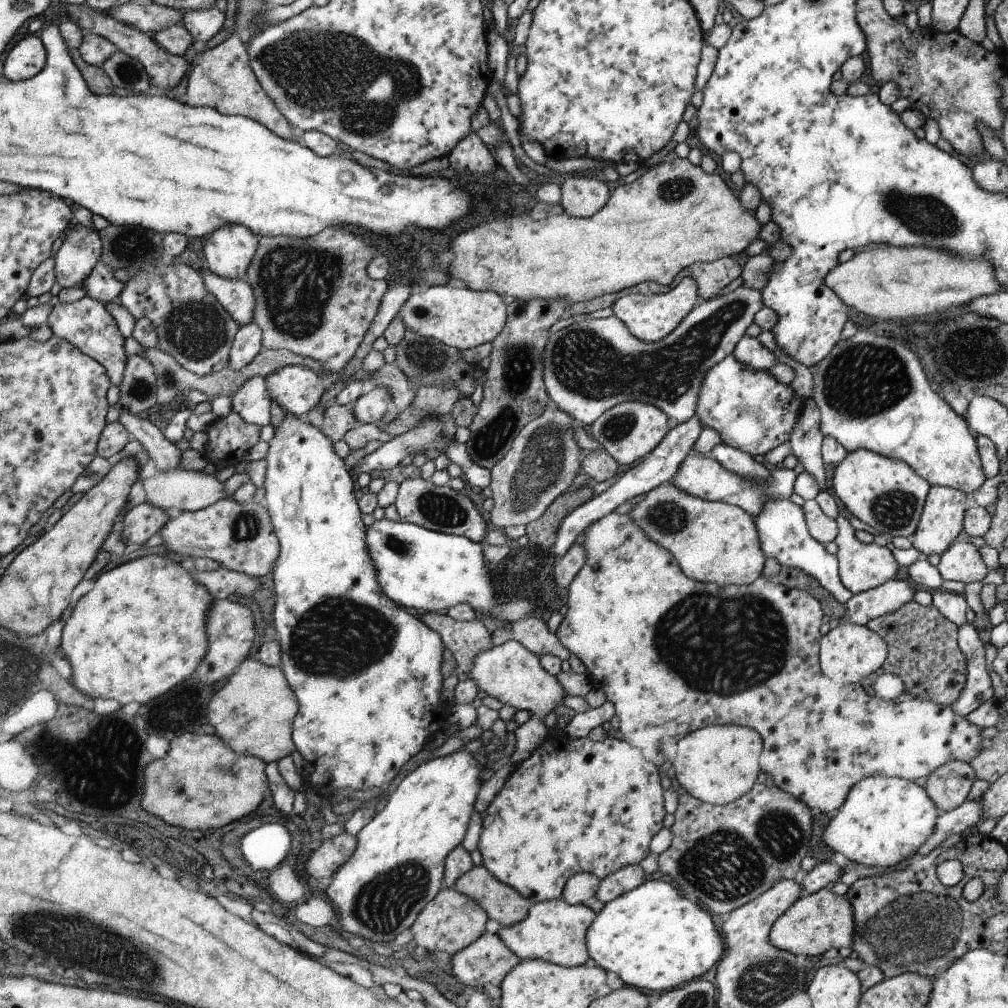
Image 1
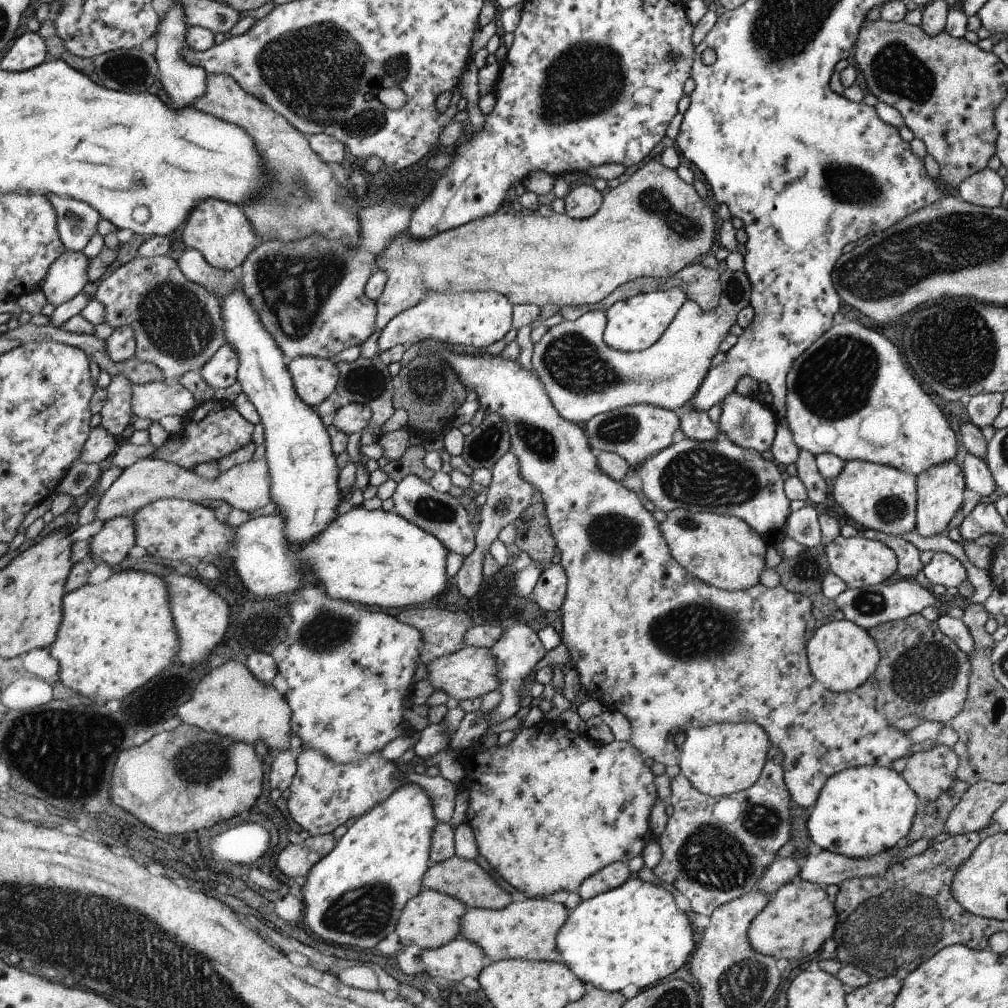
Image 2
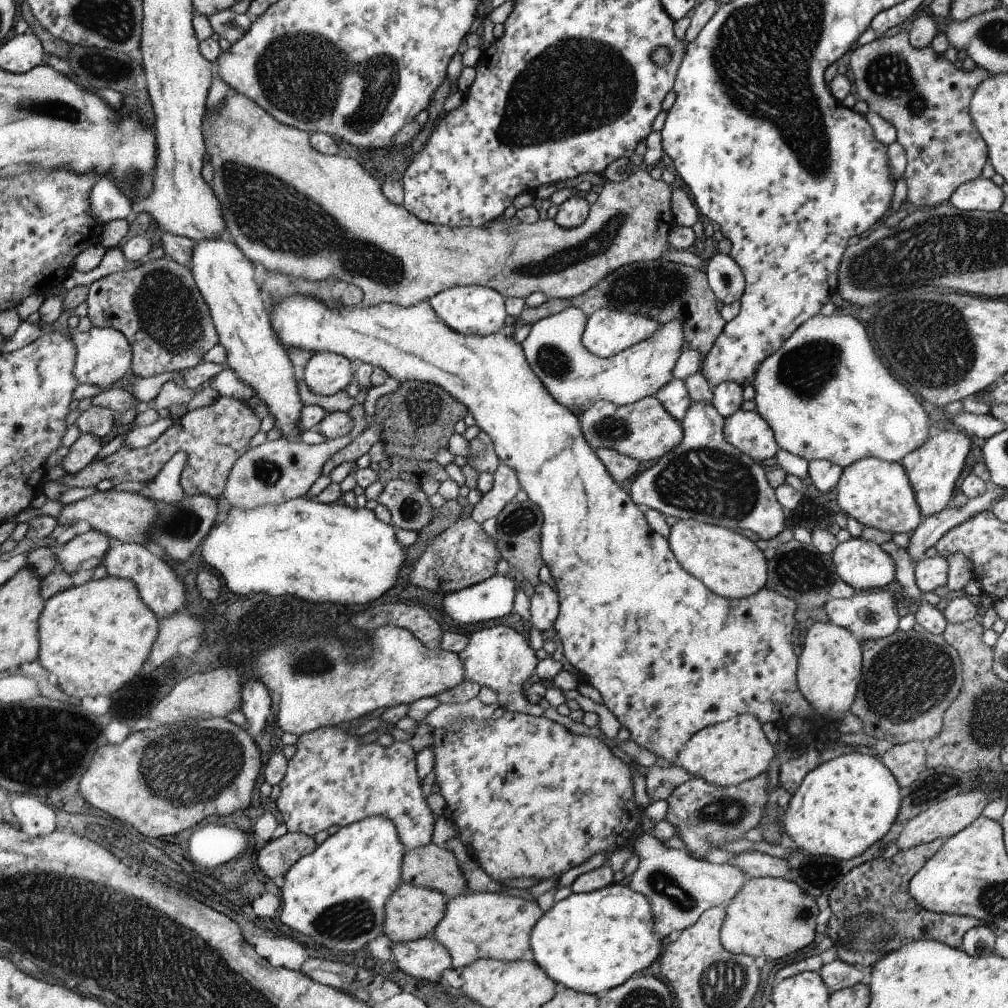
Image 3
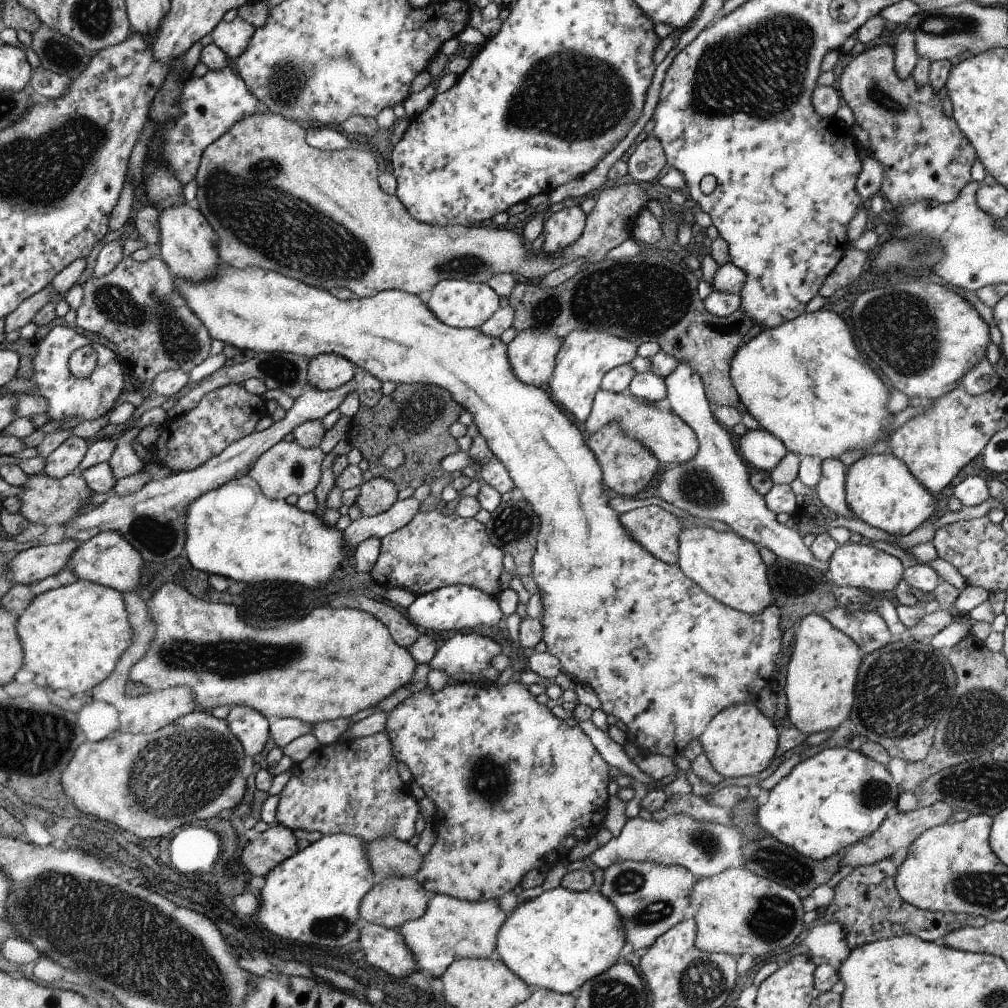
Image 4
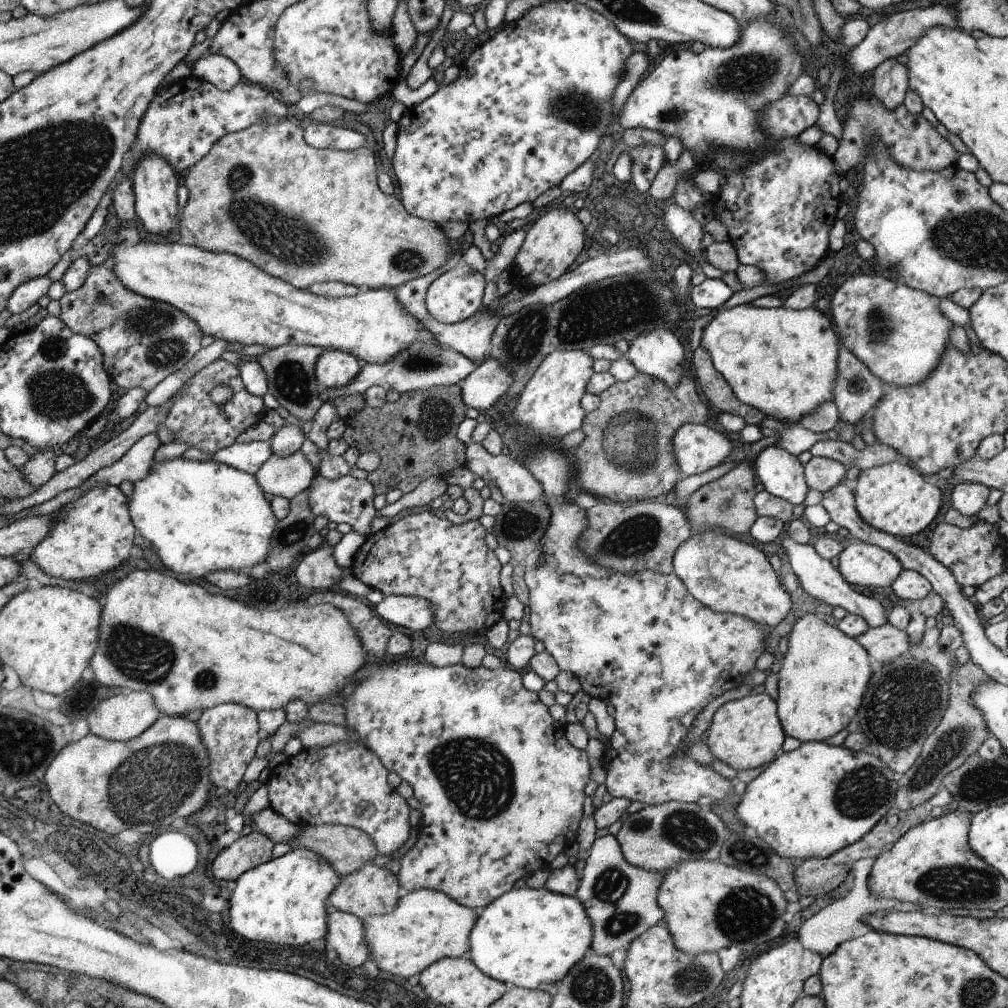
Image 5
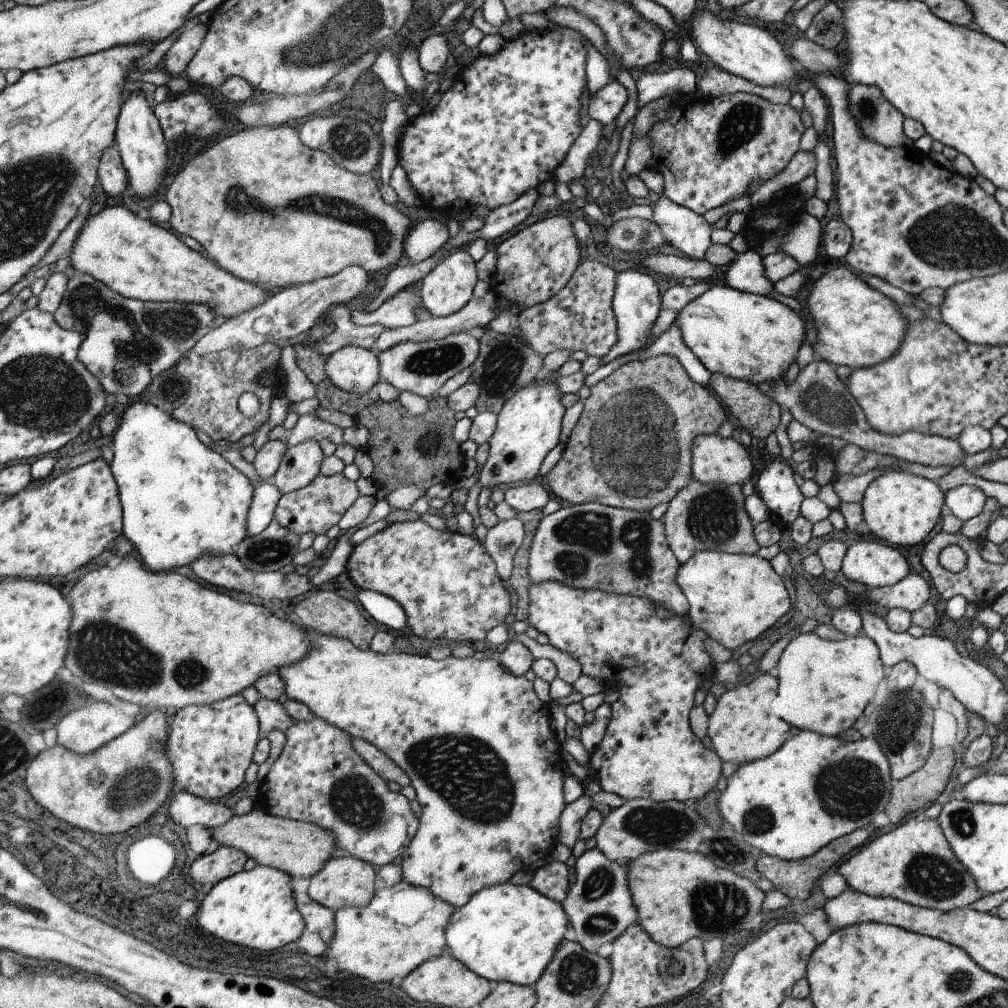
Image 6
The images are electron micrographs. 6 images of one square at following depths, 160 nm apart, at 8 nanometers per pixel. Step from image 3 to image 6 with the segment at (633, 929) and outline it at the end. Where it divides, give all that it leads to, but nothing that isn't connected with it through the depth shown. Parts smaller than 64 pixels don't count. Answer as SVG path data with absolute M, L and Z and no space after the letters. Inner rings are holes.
M504 883L480 890L466 905L457 907L447 927L448 952L476 974L494 984L508 981L517 985L536 985L550 966L564 938L569 936L569 920L562 903L534 890L530 885Z

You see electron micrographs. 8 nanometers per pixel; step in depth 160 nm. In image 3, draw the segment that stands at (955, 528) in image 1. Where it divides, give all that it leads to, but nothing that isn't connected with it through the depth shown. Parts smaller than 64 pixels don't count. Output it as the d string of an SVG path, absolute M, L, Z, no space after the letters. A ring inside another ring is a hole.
M934 429L931 437L924 445L907 454L901 460L900 463L907 472L916 502L924 519L934 516L934 514L938 514L950 506L954 488L956 488L956 480L960 478L964 464L966 464L970 444L970 439L962 431L957 432L956 429L952 429L942 432Z

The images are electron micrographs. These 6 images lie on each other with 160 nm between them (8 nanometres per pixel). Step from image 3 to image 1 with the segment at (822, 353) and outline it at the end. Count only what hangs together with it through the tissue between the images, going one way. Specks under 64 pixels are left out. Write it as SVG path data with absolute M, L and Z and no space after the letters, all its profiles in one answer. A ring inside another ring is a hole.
M858 330L852 338L840 340L830 348L828 356L822 358L811 373L814 386L809 399L820 410L822 436L832 436L847 453L864 448L892 460L902 460L931 486L958 488L968 497L987 480L978 456L976 435L930 386L921 362L910 346Z

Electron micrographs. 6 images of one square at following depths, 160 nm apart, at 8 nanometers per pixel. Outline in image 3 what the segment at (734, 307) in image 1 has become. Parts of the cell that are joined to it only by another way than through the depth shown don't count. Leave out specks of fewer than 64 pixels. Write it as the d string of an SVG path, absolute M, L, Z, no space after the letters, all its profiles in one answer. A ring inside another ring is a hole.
M717 254L705 266L709 285L717 300L724 305L739 302L745 291L745 276L736 261L728 254ZM576 307L567 308L562 312L535 322L527 338L521 342L525 357L532 370L538 375L538 378L541 378L546 388L550 390L550 394L562 406L570 410L574 410L574 408L576 410L580 410L580 408L588 409L598 401L608 401L616 406L632 405L633 402L646 397L654 397L661 388L664 388L664 385L674 379L672 370L674 370L674 366L676 366L676 362L678 362L678 358L683 352L681 345L685 342L685 336L683 335L685 324L682 319L672 319L665 322L649 339L608 358L599 357L585 347L582 335L586 330L588 319L589 317L584 314L583 310Z

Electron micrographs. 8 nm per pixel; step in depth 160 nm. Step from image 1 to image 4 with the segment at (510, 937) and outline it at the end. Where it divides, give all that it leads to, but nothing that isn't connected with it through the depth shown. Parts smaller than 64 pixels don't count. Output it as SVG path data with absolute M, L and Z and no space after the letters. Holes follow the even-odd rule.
M432 895L424 917L403 923L396 929L413 950L419 970L434 972L440 977L454 961L461 958L488 959L495 956L497 937L509 914L500 908L497 898L487 901L467 901L450 895Z

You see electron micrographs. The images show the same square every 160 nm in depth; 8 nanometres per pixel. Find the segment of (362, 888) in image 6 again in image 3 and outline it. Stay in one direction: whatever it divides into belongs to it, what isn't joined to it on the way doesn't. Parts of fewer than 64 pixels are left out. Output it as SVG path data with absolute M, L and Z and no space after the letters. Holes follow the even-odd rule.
M402 883L386 906L386 936L390 938L392 943L420 941L421 938L431 936L445 918L447 902L441 891Z

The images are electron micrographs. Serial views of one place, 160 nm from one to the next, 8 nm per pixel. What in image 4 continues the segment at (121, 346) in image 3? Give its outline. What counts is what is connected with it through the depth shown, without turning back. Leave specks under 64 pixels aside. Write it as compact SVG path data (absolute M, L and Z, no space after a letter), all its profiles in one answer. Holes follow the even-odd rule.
M59 325L54 327L44 339L39 340L37 349L38 353L34 360L34 376L31 379L34 379L39 384L38 392L48 401L50 411L45 416L52 416L52 418L54 418L53 421L55 421L64 420L64 418L75 414L73 419L77 416L82 416L84 420L91 420L104 416L104 414L114 407L118 396L120 396L122 390L124 390L124 372L122 372L120 362L114 360L114 352L112 352L108 346L104 346L104 344L100 344L100 342L88 338L86 334L80 334L80 332L76 332L72 328ZM84 346L92 346L92 348L98 352L98 363L88 378L78 379L68 369L68 360L70 360L70 356L72 356L74 350L84 348Z

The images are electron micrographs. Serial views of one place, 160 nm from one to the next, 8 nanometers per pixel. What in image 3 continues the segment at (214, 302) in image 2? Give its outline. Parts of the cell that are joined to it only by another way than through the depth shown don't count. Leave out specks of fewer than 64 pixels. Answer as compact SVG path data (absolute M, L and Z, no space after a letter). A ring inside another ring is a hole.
M167 256L150 259L131 270L120 271L94 281L90 285L86 302L88 316L94 327L122 331L133 344L133 372L140 377L157 377L164 372L195 367L202 356L220 342L220 335L210 314L209 305L195 282L193 272Z

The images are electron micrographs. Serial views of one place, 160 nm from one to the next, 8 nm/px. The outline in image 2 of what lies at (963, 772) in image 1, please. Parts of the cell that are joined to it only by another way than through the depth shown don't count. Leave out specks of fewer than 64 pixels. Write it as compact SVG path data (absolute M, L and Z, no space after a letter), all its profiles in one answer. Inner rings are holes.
M936 744L928 751L920 750L907 761L906 770L901 775L909 782L920 802L936 801L941 794L953 786L954 781L959 779L957 778L959 756L948 745Z

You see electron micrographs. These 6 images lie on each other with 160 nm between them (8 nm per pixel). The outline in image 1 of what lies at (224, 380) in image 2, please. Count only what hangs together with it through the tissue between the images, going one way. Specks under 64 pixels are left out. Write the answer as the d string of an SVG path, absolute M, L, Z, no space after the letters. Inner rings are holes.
M254 322L239 325L240 328L230 348L230 358L228 358L228 366L232 370L242 370L248 366L263 346L262 330Z

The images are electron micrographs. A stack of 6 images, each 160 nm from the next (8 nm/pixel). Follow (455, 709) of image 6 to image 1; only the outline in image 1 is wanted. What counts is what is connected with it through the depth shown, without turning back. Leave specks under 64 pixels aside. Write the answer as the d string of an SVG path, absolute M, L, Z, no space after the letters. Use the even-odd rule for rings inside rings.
M556 732L547 736L544 742L510 773L502 790L498 792L488 808L485 808L483 817L485 821L478 844L478 850L482 854L482 865L496 879L512 887L533 904L561 898L566 882L576 874L594 874L599 880L602 880L608 874L613 874L624 866L638 865L641 860L644 860L651 853L649 850L650 842L654 839L654 834L658 834L663 828L666 813L660 769L655 764L650 763L639 749L634 748L632 744L625 742L617 735L609 736L600 742L593 742L588 737L574 740L564 732Z

